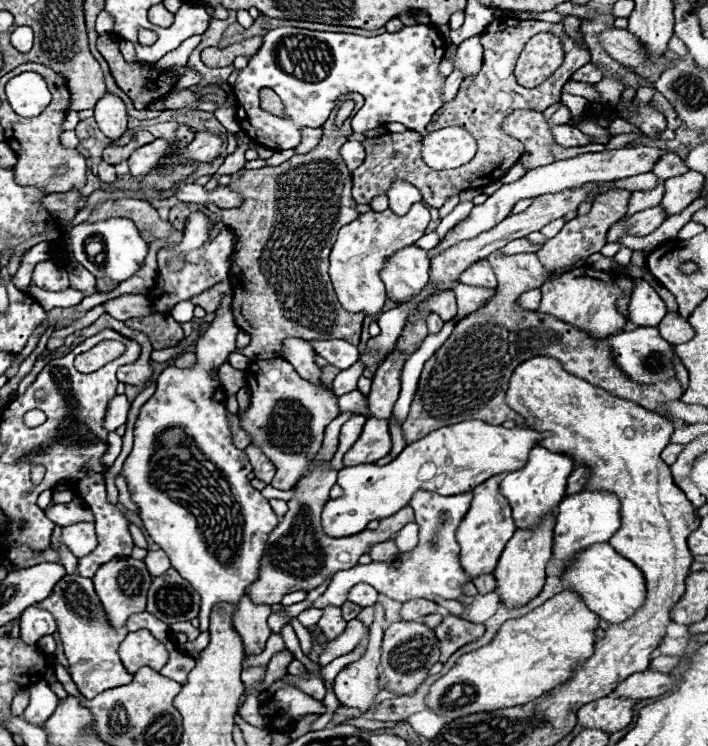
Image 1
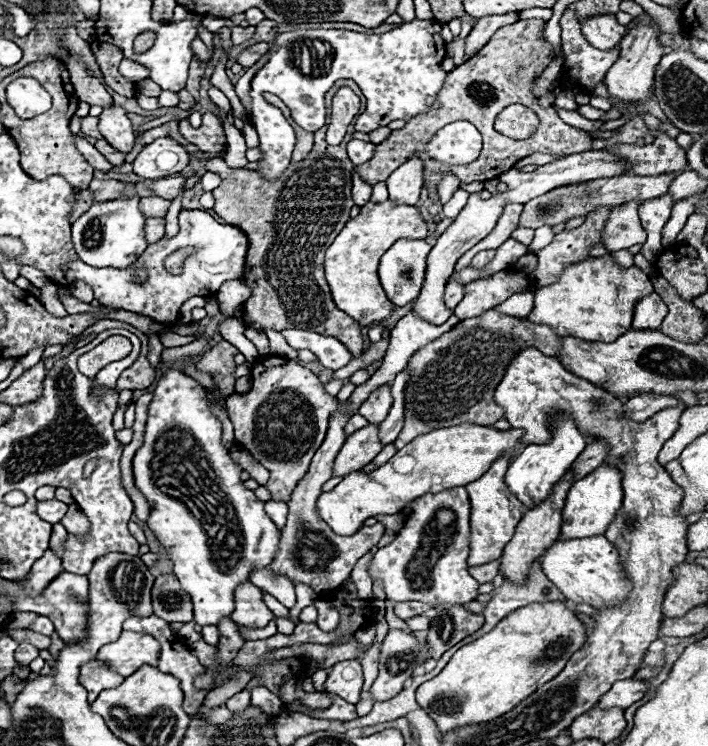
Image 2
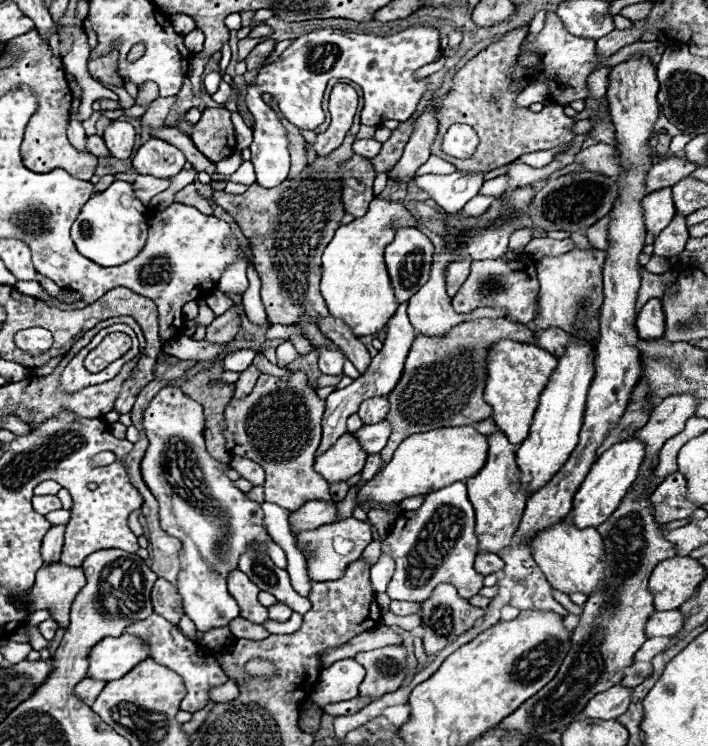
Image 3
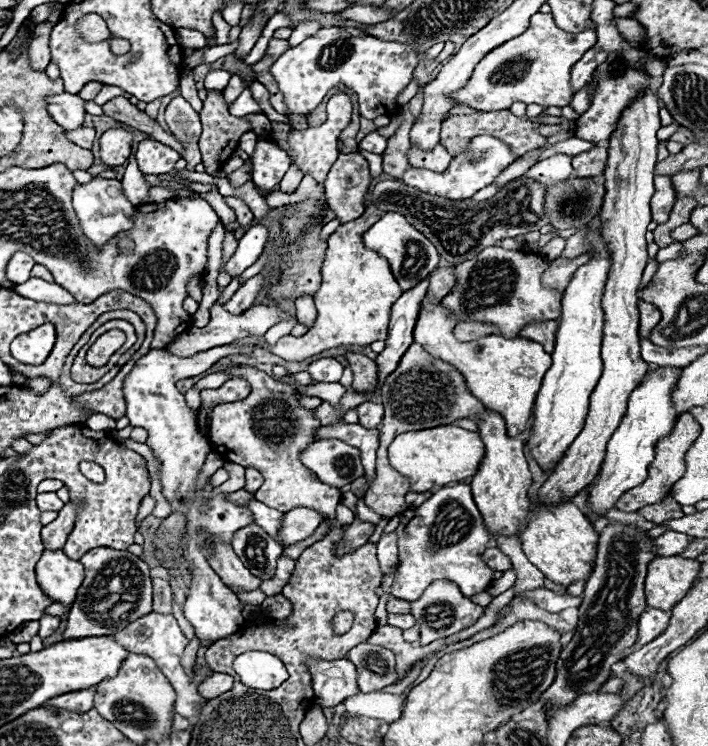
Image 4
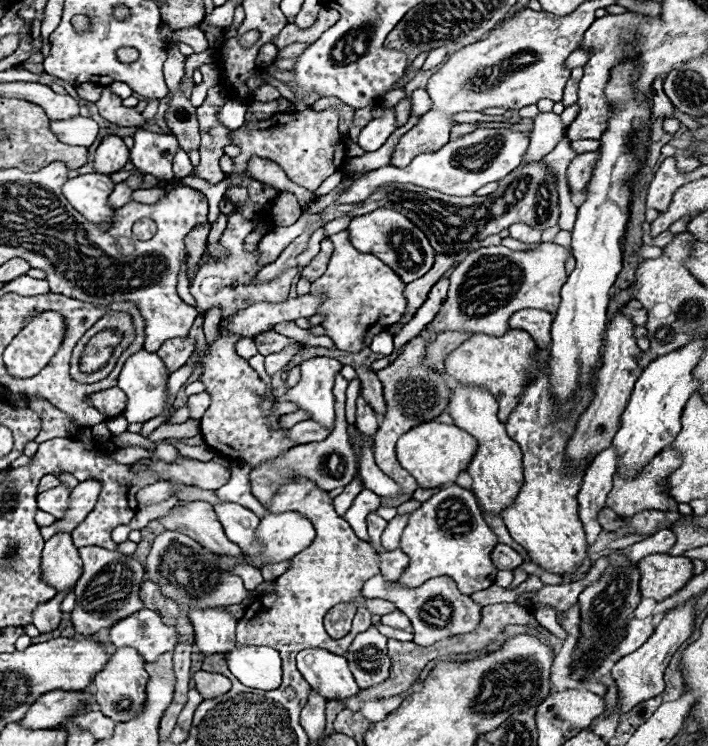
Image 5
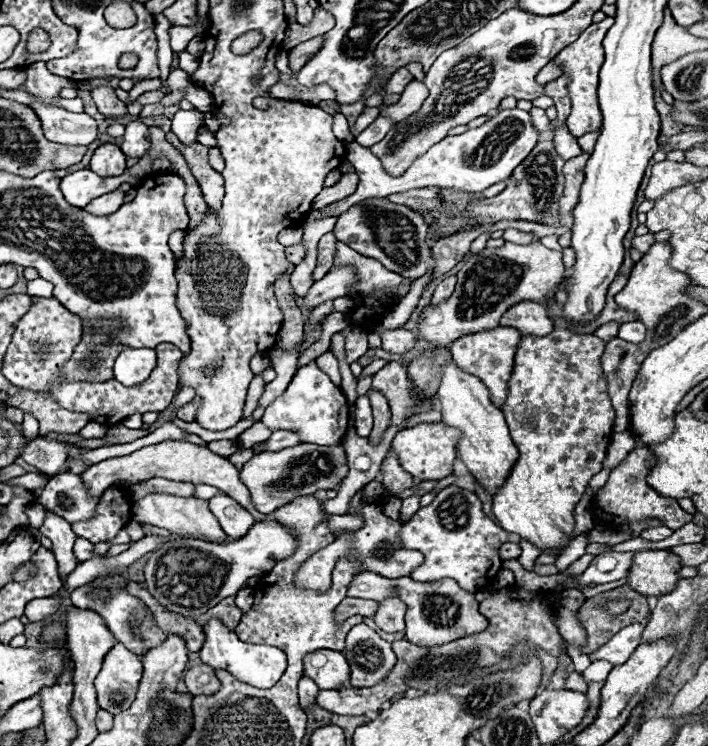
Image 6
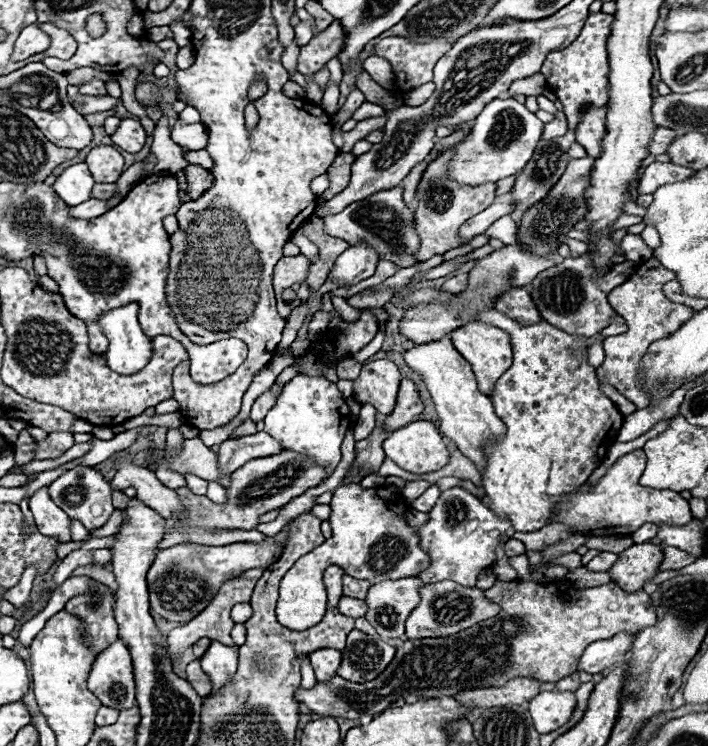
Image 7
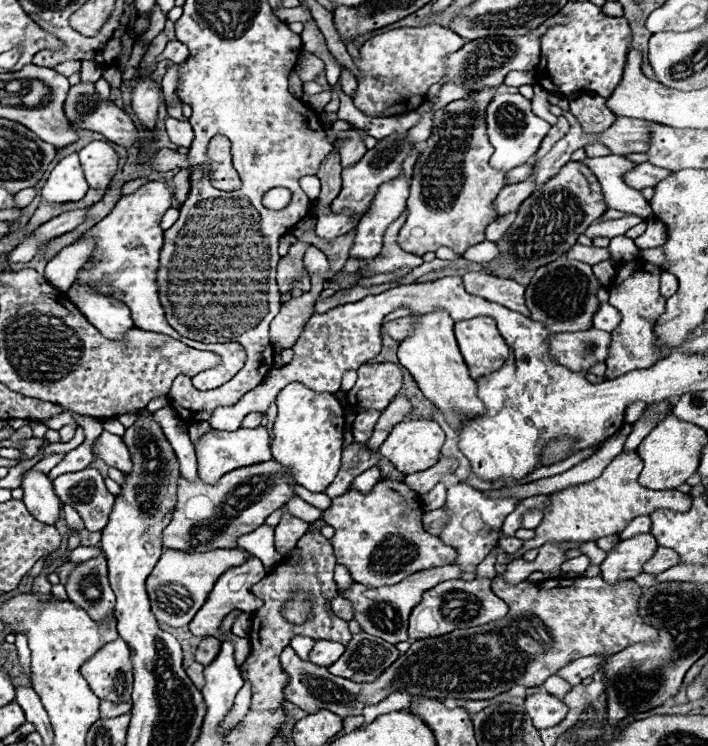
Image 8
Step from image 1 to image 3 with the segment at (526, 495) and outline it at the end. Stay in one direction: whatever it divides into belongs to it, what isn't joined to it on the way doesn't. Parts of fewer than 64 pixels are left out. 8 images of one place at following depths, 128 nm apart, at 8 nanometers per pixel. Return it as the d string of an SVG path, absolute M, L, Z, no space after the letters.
M578 334L574 338L580 342L574 342L566 348L566 354L558 360L558 368L552 374L548 386L540 394L540 404L534 414L534 422L530 428L528 440L522 442L520 450L516 452L516 464L520 470L520 482L522 488L528 490L528 494L534 494L540 490L554 474L562 468L566 458L570 458L574 446L578 444L578 434L582 426L584 416L584 404L586 404L586 390L594 378L594 366L592 366L592 344L582 340Z

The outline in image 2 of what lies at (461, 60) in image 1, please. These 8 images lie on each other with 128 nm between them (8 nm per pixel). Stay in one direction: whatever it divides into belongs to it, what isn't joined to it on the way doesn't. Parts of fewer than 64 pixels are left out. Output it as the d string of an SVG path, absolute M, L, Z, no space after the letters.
M510 12L510 14L504 14L504 16L484 16L476 22L474 30L466 36L464 40L464 48L466 48L466 58L474 58L474 54L490 40L490 36L500 28L500 26L506 26L506 24L512 24L520 20L516 12Z

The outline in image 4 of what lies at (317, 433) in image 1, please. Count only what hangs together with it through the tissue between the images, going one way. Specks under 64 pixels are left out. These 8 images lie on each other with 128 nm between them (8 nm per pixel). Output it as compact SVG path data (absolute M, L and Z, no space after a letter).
M252 366L234 368L234 376L244 376L250 382L252 392L244 400L218 404L212 410L210 438L214 442L214 448L226 460L240 466L254 466L264 474L264 484L254 496L266 506L272 506L280 512L288 512L296 506L306 506L318 510L324 518L334 518L334 510L340 504L342 492L320 482L314 472L300 462L302 450L306 450L310 442L316 442L314 430L320 422L314 418L314 410L300 406L298 400L302 396L298 396L290 384L276 382Z

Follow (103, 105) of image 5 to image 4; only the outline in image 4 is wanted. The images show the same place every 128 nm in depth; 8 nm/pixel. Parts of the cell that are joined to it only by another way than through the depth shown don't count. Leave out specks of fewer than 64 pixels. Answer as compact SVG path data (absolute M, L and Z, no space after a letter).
M118 96L118 98L112 98L108 100L104 106L102 106L104 114L122 122L122 124L128 124L140 132L146 132L150 134L152 138L158 138L158 142L166 142L168 146L172 146L174 150L178 150L180 154L184 154L184 146L182 142L178 142L170 132L166 132L156 120L152 120L150 116L146 116L142 110L138 110L134 104L130 104L124 96Z

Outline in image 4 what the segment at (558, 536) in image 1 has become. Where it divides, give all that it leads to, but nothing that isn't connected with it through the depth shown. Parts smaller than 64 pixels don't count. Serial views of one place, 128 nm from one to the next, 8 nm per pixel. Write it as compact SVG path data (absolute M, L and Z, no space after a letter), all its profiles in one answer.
M660 366L648 376L646 382L636 386L634 392L630 394L626 416L608 442L600 474L596 482L588 486L588 506L598 518L604 518L606 512L614 508L614 502L618 502L618 498L626 490L646 480L646 468L654 458L654 446L658 444L658 440L670 436L676 424L676 412L674 412L670 394L678 378L680 378L680 370L676 372L676 368Z

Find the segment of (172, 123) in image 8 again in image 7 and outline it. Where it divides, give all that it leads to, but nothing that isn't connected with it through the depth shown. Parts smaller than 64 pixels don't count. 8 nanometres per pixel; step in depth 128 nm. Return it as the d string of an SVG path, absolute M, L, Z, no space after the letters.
M176 122L172 126L172 140L188 150L202 150L208 144L208 134L204 126L182 126Z

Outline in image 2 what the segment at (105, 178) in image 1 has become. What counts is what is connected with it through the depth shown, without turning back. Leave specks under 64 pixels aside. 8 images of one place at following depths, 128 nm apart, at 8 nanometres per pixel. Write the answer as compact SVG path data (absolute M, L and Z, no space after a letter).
M76 136L76 146L78 146L78 150L82 152L82 156L90 162L90 166L94 166L94 170L102 170L102 172L110 172L110 168L112 168L112 164L110 162L106 162L106 158L92 146L92 144L88 144L84 138L80 138L80 136Z

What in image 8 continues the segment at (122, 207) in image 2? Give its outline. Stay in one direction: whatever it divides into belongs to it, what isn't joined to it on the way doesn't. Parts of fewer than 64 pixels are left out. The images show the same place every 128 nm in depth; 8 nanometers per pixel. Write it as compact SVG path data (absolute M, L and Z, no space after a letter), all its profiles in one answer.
M70 154L52 170L40 196L42 202L78 202L86 196L86 190L88 186L78 154Z

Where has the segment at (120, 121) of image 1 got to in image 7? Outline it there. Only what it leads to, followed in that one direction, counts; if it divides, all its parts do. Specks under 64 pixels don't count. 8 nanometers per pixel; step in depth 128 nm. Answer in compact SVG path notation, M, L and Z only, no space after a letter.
M96 146L86 156L86 164L96 182L116 182L124 172L124 158L114 146Z

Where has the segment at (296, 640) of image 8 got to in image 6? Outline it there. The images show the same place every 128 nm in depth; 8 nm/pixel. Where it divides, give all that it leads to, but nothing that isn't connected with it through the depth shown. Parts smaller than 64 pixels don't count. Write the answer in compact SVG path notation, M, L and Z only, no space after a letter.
M302 678L300 680L300 706L304 708L304 712L308 712L312 706L314 706L314 694L318 692L320 688L314 684L314 682L310 682L310 678Z

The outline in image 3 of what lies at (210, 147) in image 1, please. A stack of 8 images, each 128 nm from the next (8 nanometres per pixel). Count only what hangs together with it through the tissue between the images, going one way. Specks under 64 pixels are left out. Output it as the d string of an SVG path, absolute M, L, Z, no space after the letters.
M150 138L144 146L140 146L136 156L132 158L132 164L138 170L138 174L170 178L184 168L186 158L176 146L158 138Z

